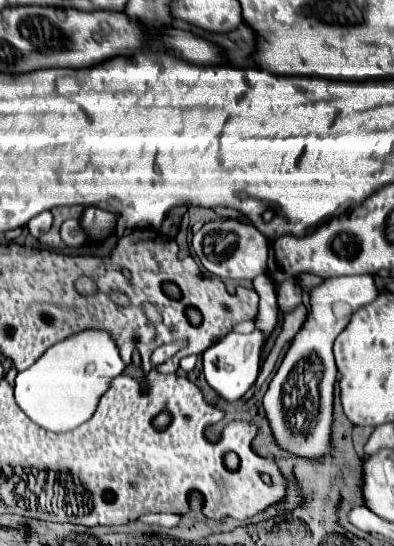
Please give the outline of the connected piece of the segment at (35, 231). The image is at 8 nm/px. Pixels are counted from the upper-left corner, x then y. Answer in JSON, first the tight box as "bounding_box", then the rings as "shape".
{"bounding_box":[27,211,53,239],"shape":[[[49,211],[39,213],[37,217],[33,217],[33,219],[27,223],[29,233],[31,233],[35,239],[39,239],[43,233],[47,233],[47,231],[51,229],[51,225],[53,225],[53,215],[51,215]]]}

